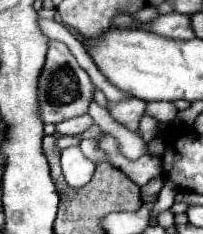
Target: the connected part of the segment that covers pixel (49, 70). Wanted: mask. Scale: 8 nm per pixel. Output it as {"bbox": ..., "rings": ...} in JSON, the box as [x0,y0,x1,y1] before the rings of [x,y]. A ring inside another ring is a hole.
{"bbox":[40,40,94,124],"rings":[[[50,40],[46,64],[44,64],[44,70],[42,70],[42,76],[40,76],[42,120],[50,122],[50,124],[60,124],[60,122],[64,122],[68,118],[86,114],[88,104],[92,100],[92,90],[94,90],[94,86],[92,86],[88,74],[78,66],[78,62],[70,54],[68,46],[58,42],[58,40]]]}

